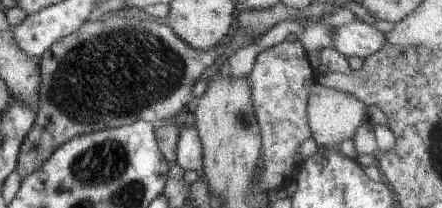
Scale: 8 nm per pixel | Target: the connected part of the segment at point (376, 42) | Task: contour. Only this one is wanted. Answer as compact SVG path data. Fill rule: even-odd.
M354 20L339 27L333 27L332 48L342 55L367 58L385 43L384 34L372 24Z

